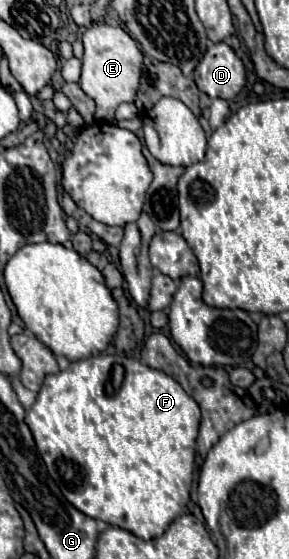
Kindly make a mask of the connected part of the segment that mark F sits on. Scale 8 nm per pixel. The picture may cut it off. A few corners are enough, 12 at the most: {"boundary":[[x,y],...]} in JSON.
{"boundary":[[102,353],[25,422],[63,496],[143,540],[189,502],[197,402]]}

